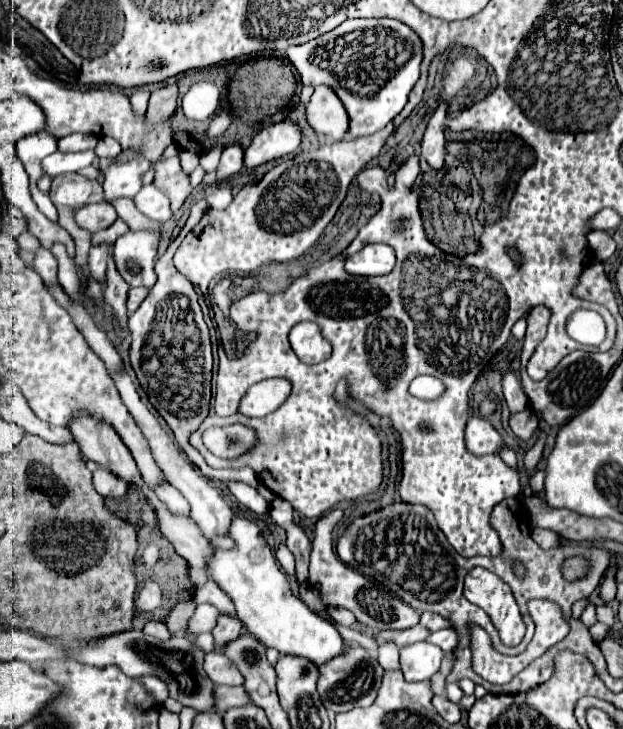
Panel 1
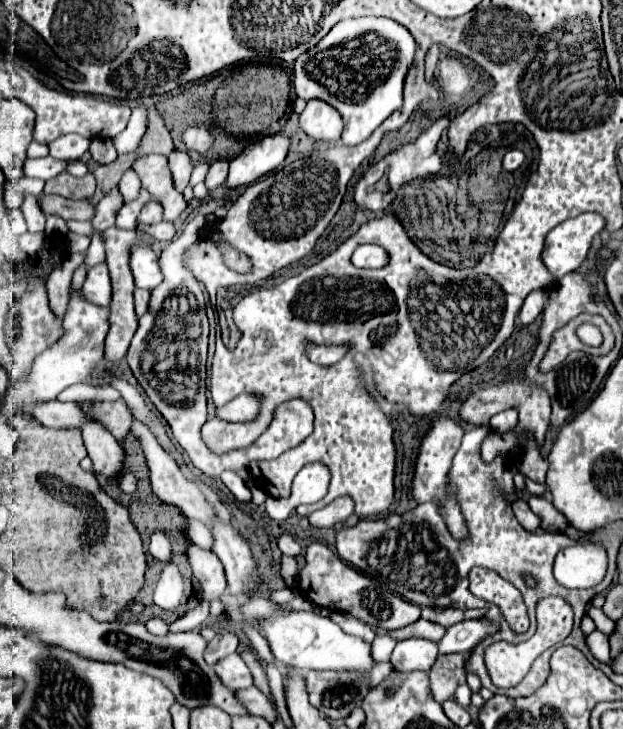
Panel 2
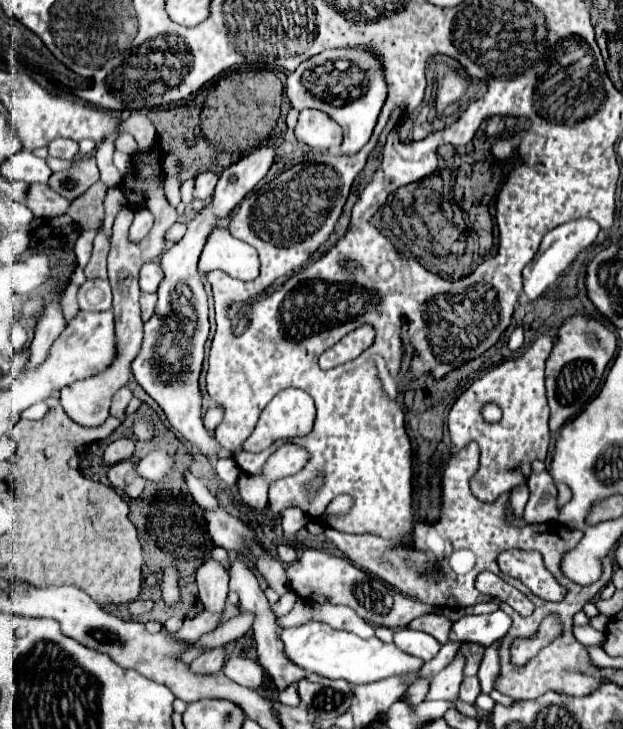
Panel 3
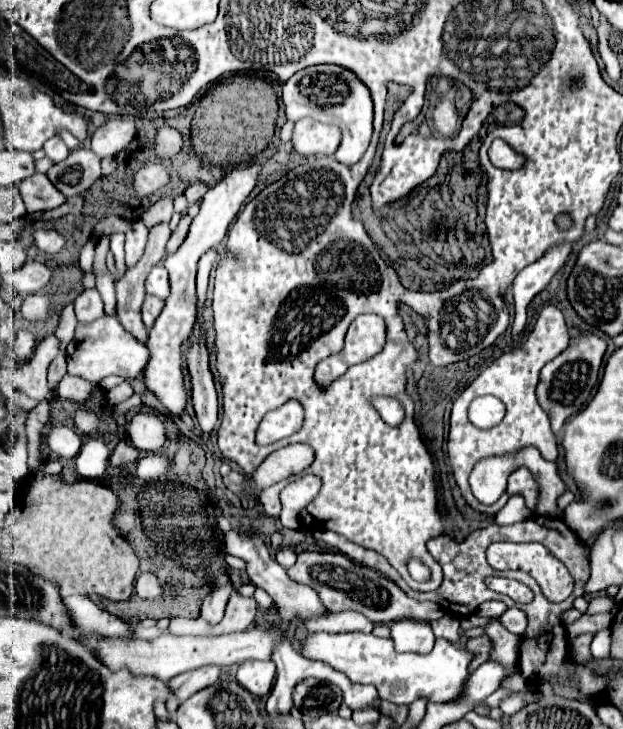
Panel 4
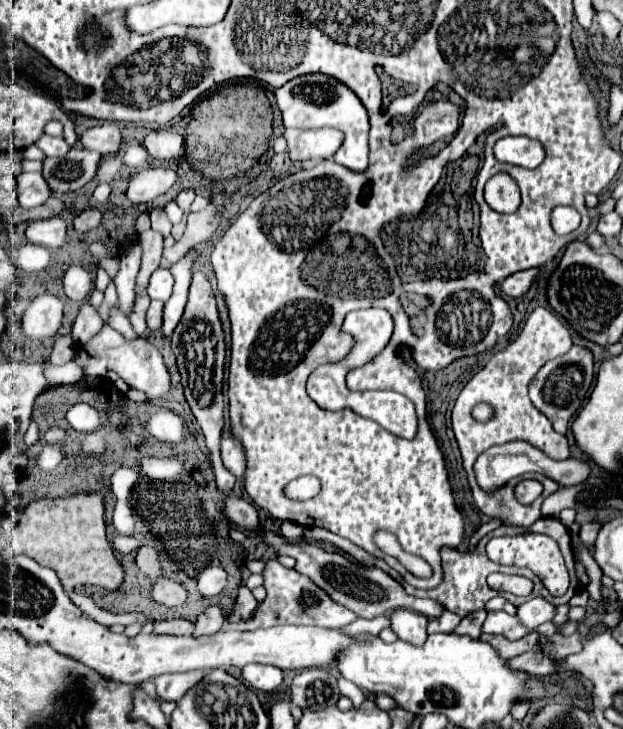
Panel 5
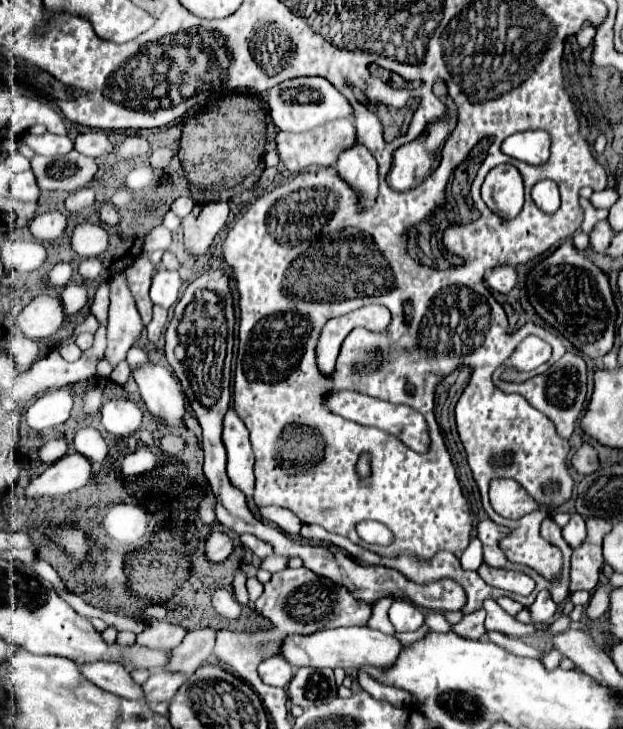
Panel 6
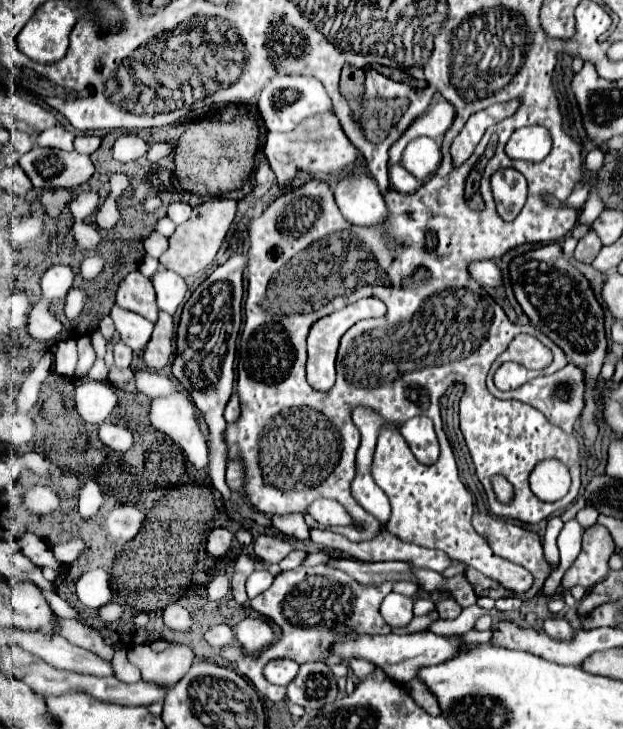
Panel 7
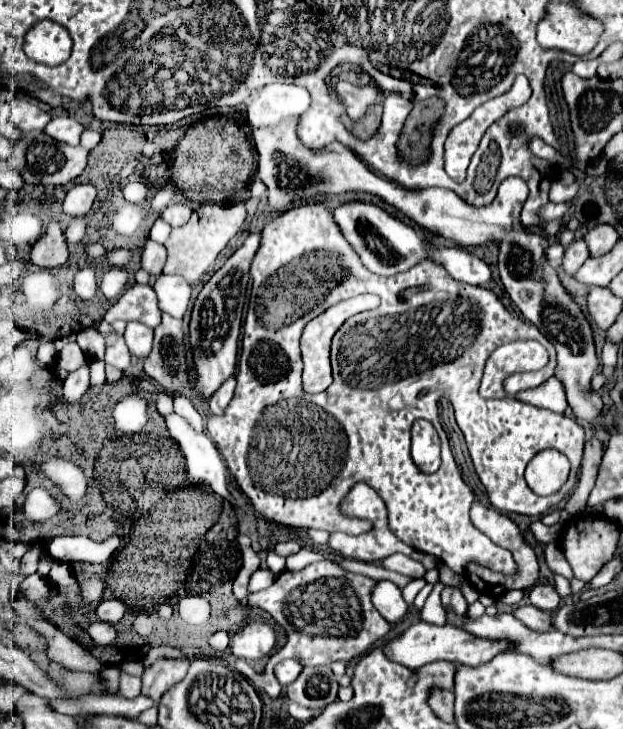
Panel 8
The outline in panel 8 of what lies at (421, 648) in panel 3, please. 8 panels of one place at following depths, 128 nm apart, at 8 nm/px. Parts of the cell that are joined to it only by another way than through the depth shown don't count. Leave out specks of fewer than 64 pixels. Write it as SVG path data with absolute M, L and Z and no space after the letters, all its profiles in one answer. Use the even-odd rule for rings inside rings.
M390 580L376 582L376 586L372 588L372 604L390 624L400 622L408 610L408 604L402 598L402 590Z

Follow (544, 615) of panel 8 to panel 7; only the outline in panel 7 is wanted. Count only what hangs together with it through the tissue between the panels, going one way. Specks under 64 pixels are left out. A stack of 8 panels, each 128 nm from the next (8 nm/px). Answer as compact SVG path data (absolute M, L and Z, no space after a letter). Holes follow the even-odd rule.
M548 618L542 622L542 630L548 634L548 636L568 636L568 632L574 632L572 626L562 620L562 618Z

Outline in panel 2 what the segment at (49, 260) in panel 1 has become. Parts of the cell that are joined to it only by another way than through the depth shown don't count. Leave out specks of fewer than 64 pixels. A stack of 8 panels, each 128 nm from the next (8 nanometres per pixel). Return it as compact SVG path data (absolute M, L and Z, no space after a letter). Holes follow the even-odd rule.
M72 254L60 268L56 268L48 282L46 282L46 290L48 290L48 304L50 310L56 318L64 318L66 314L66 306L68 306L68 288L72 282L72 274L74 270L82 264L84 256L82 254Z

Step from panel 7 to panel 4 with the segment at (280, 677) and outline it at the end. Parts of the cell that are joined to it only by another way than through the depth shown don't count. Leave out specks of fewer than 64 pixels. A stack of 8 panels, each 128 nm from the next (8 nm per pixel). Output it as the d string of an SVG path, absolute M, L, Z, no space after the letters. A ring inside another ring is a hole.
M248 660L238 666L236 680L248 688L248 692L256 696L266 696L272 690L276 678L276 668L274 662L258 662L258 660Z

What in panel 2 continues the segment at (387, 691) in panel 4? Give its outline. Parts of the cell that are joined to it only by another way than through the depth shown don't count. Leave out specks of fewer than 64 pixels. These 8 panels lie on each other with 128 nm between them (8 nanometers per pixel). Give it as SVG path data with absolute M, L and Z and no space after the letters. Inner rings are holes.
M284 612L262 618L264 636L272 648L272 654L284 666L300 670L334 670L334 672L360 672L366 674L374 666L370 644L358 636L346 634L332 620L314 612Z

